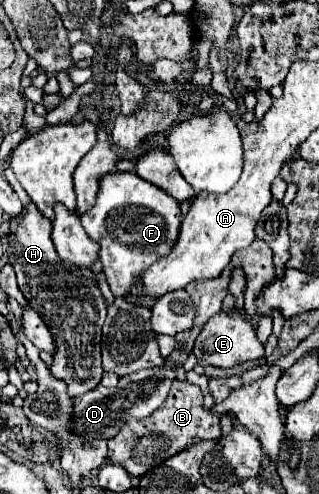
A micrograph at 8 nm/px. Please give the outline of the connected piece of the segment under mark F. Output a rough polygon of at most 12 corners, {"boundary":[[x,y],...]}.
{"boundary":[[106,173],[80,215],[114,297],[178,241],[180,203]]}

